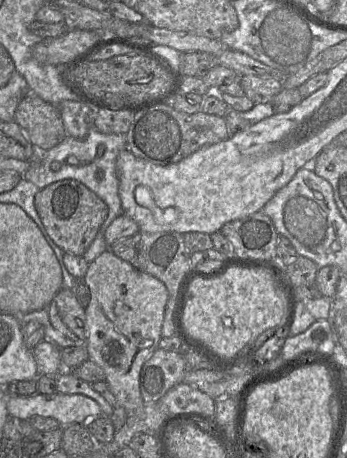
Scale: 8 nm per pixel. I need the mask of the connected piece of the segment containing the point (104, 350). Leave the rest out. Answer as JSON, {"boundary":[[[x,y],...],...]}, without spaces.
{"boundary":[[[110,249],[99,255],[89,264],[83,278],[91,292],[91,300],[86,307],[88,338],[85,342],[89,359],[98,364],[105,374],[118,405],[127,415],[139,413],[144,406],[140,391],[140,373],[144,363],[159,348],[162,338],[162,325],[169,293],[165,284],[154,276],[141,272],[127,261],[117,257]]]}

